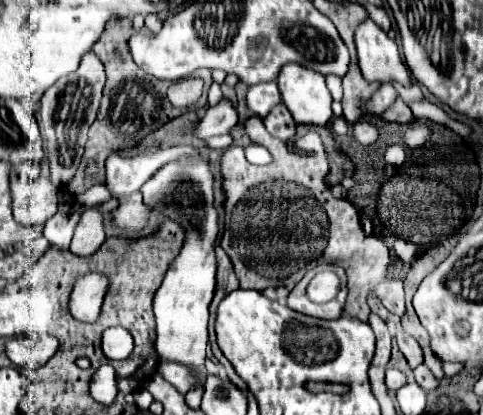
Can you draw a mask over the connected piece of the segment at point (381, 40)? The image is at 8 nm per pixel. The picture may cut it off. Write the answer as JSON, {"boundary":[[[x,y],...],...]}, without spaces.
{"boundary":[[[372,19],[362,21],[354,31],[358,65],[366,81],[390,83],[392,79],[410,85],[410,71],[402,63],[396,43]]]}

